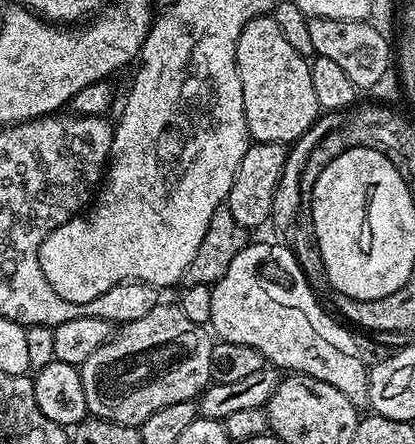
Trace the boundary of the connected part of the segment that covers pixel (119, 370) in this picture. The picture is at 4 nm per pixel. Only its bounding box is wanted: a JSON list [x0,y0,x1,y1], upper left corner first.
[80,303,214,428]

